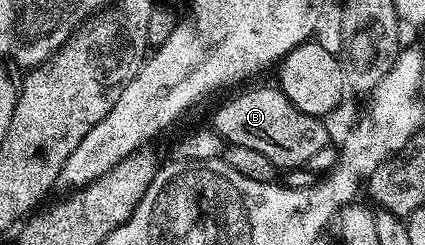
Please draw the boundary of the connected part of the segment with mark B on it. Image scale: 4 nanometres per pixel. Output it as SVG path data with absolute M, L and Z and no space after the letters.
M278 86L251 88L241 93L217 109L209 124L228 145L249 146L265 154L279 170L310 165L314 156L326 153L331 140L330 130L323 125L326 123L318 116L305 114L305 110L297 110Z

